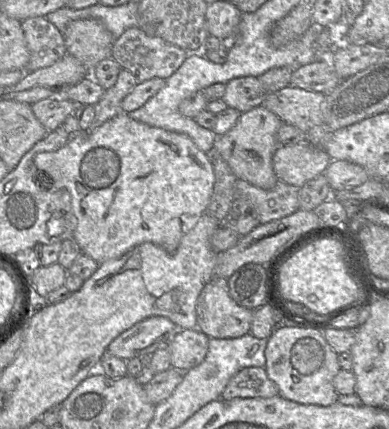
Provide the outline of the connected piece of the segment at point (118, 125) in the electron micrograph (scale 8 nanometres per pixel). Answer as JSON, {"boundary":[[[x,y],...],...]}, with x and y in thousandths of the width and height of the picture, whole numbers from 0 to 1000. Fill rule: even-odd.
{"boundary":[[[326,263],[303,266],[237,308],[203,308],[185,315],[180,326],[144,352],[93,359],[87,382],[100,394],[98,399],[111,399],[126,410],[134,427],[123,427],[123,434],[134,434],[131,438],[170,438],[180,448],[185,492],[198,508],[198,527],[188,552],[201,566],[208,587],[254,615],[280,604],[306,601],[373,564],[396,566],[432,590],[447,590],[483,531],[494,529],[530,497],[553,429],[550,389],[540,361],[514,350],[488,319],[350,282]]]}

